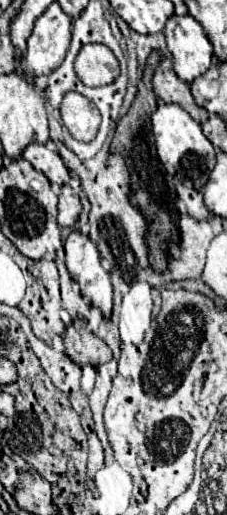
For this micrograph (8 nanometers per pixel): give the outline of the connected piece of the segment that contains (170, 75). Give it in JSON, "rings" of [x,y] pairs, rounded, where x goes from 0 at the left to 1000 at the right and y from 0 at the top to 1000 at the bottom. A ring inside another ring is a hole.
{"rings":[[[722,111],[705,126],[678,138],[678,181],[705,188],[722,200],[784,200],[802,204],[855,235],[894,241],[916,231],[916,219],[881,204],[863,204],[837,169],[819,157],[793,157],[775,150],[775,138],[758,130],[758,111]]]}

